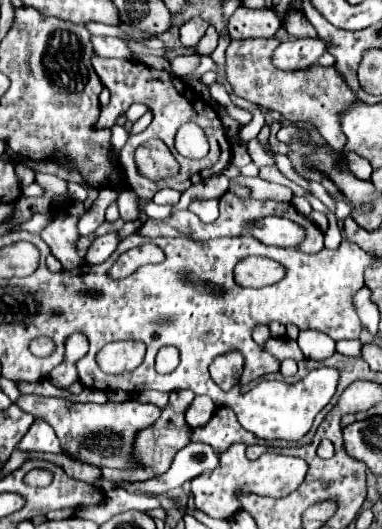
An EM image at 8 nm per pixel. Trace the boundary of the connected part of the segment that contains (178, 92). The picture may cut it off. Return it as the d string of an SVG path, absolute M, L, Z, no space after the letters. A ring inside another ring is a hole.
M93 54L93 68L97 72L97 76L101 78L101 82L111 90L111 99L109 105L101 109L99 120L96 124L96 128L110 128L112 127L117 118L127 112L127 108L135 102L141 102L141 104L147 104L149 110L153 112L153 122L149 126L149 138L161 138L163 142L169 144L169 148L173 150L173 156L177 158L177 162L181 164L181 172L179 176L175 176L173 180L159 180L159 182L153 182L153 180L147 180L143 178L139 172L137 172L137 166L135 166L135 160L121 160L123 168L125 168L125 180L129 180L129 188L137 192L139 198L153 198L153 194L161 188L175 188L179 192L185 192L189 186L193 186L195 182L201 182L201 180L207 180L215 174L221 174L229 162L231 162L231 144L225 136L225 128L221 128L221 122L219 122L219 116L217 112L213 110L211 104L207 104L205 100L199 100L199 96L195 94L195 90L185 84L179 76L175 74L169 74L165 70L155 70L155 68L149 68L137 60L123 60L123 58L99 58L97 54ZM185 122L195 122L203 128L203 132L207 134L207 140L211 144L211 150L209 150L209 156L213 156L213 166L207 166L199 160L189 160L189 158L183 158L177 150L175 150L175 134L179 130L181 124Z

